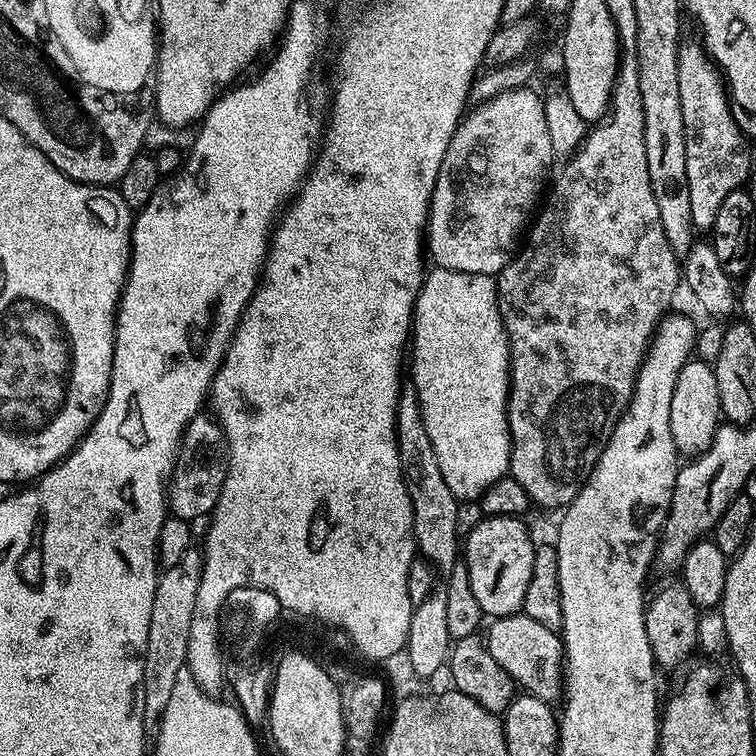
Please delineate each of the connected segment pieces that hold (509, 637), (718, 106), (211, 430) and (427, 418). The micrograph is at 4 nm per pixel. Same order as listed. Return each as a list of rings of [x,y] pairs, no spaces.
[[[523,614],[495,617],[487,628],[482,639],[490,658],[494,658],[498,666],[506,670],[506,674],[510,674],[517,689],[549,702],[561,699],[564,687],[564,641],[560,632],[546,630],[546,626]]]
[[[684,42],[680,45],[678,94],[682,98],[682,126],[686,134],[686,183],[690,186],[690,218],[697,233],[708,234],[714,226],[714,218],[718,218],[718,209],[726,194],[747,185],[748,175],[752,172],[752,152],[748,149],[749,137],[734,122],[726,81],[716,67],[716,61],[699,43],[696,44]]]
[[[201,414],[196,416],[186,426],[184,431],[184,439],[180,441],[180,451],[176,458],[176,467],[172,469],[172,475],[166,485],[166,495],[168,498],[168,507],[171,515],[178,520],[187,520],[195,522],[199,516],[207,517],[212,509],[216,507],[218,498],[222,494],[222,486],[224,485],[224,469],[225,465],[220,464],[216,460],[203,460],[202,457],[207,454],[211,448],[216,448],[225,443],[224,429],[220,427],[219,423],[211,415]]]
[[[433,267],[424,277],[424,284],[420,287],[420,293],[416,299],[416,310],[412,317],[412,335],[410,337],[412,376],[410,376],[410,382],[416,387],[416,397],[422,410],[422,422],[426,422],[426,434],[430,434],[434,454],[438,457],[438,470],[442,470],[442,478],[446,478],[446,486],[450,486],[450,494],[454,494],[457,501],[479,501],[482,493],[494,482],[498,482],[498,478],[509,475],[512,439],[508,429],[508,385],[510,383],[508,357],[508,335],[504,329],[502,314],[498,306],[495,279],[482,274]]]

